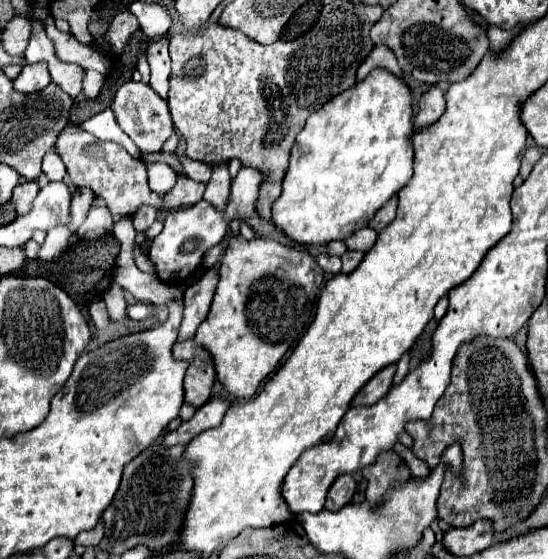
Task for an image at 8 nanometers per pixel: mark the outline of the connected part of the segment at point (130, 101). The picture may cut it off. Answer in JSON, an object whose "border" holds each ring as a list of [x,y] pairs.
{"border":[[[126,81],[124,85],[120,85],[120,89],[116,91],[114,101],[112,101],[112,111],[116,115],[118,125],[138,145],[138,149],[142,153],[158,153],[158,151],[162,151],[162,145],[166,143],[166,139],[174,133],[168,101],[162,99],[160,95],[156,95],[144,83]]]}

